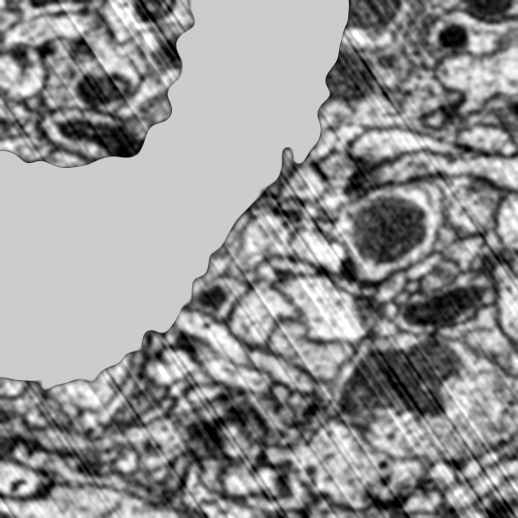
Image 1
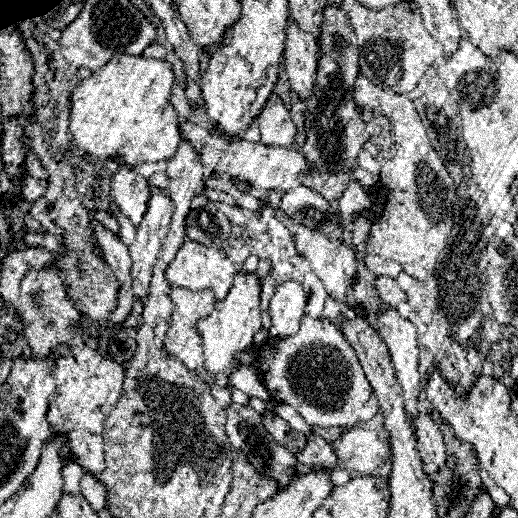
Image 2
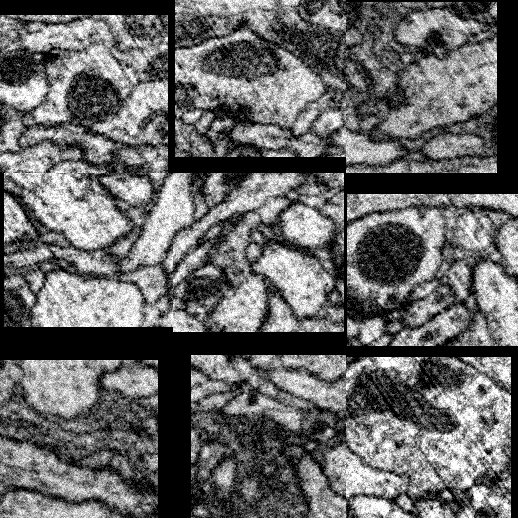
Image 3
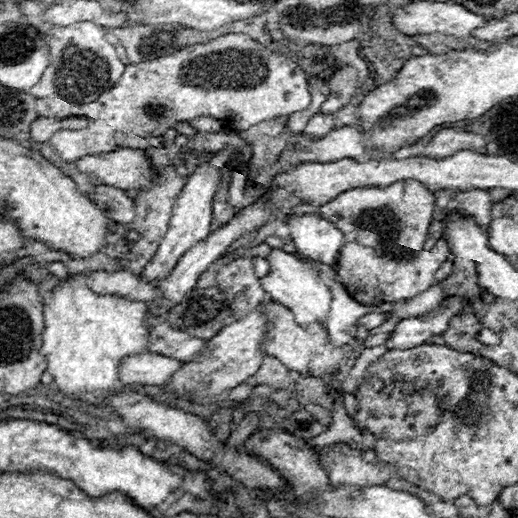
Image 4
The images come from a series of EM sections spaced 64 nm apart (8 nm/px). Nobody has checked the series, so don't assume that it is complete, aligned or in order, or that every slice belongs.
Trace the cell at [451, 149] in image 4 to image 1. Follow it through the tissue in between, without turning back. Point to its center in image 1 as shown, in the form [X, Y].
[488, 140]

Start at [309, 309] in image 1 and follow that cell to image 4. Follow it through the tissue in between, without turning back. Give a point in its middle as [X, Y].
[295, 284]

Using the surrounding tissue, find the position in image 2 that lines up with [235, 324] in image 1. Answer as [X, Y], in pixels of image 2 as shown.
[190, 253]

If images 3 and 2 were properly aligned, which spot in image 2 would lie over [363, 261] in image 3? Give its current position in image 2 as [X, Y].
[304, 353]

